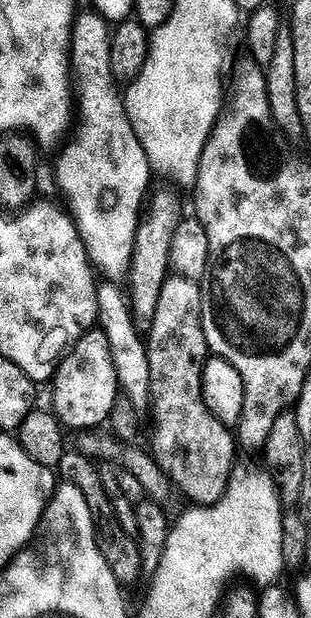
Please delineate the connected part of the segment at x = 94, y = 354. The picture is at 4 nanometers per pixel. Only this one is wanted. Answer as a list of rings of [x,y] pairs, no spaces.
[[[86,329],[82,333],[56,367],[51,379],[52,386],[53,406],[51,405],[51,410],[62,427],[69,429],[70,426],[73,430],[79,430],[78,432],[93,432],[98,429],[96,426],[105,426],[110,421],[113,405],[119,395],[119,387],[115,366],[112,362],[112,346],[108,342],[108,336],[104,329]]]

